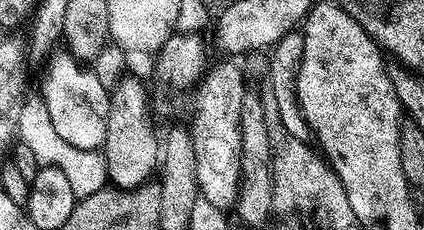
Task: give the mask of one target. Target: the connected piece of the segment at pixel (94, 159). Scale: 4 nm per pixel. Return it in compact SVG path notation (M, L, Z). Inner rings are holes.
M31 93L26 96L17 135L22 143L33 149L34 156L42 166L56 167L65 173L76 200L84 199L86 195L97 193L108 186L107 165L102 150L77 149L77 145L65 141L65 137L61 137L61 133L53 129L53 121L49 121L49 109L40 94Z

